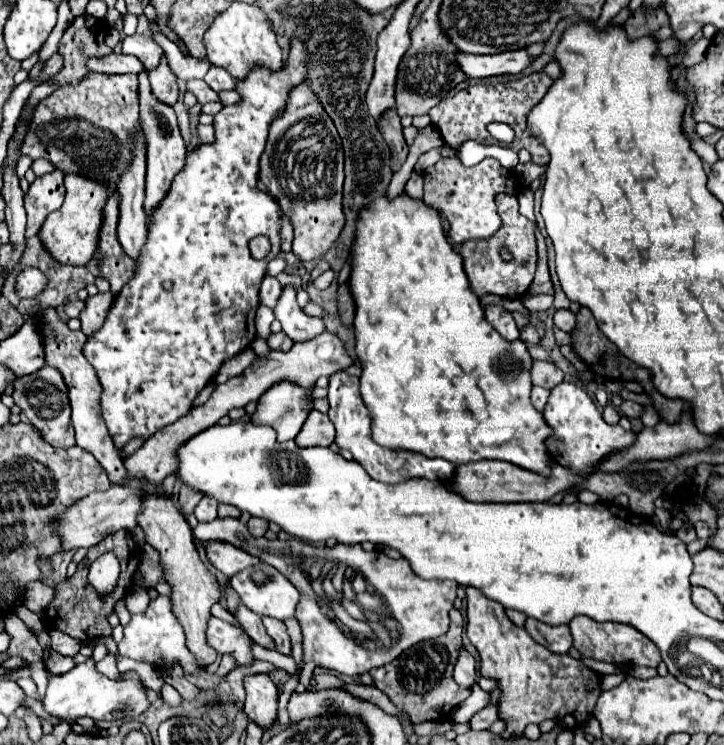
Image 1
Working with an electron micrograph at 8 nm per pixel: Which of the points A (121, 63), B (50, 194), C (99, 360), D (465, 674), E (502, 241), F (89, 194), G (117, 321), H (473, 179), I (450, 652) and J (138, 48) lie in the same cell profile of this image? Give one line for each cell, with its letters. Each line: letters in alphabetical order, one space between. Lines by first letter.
A
B
C G
D
E
F
H
I
J

